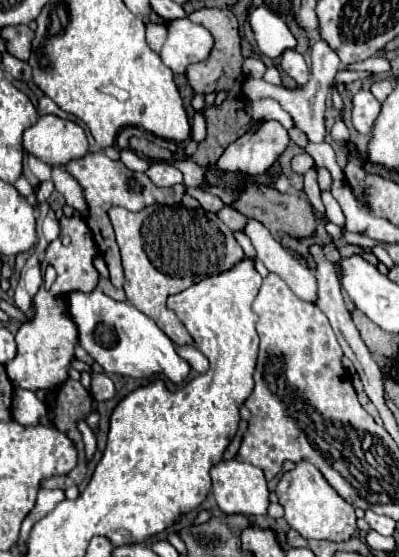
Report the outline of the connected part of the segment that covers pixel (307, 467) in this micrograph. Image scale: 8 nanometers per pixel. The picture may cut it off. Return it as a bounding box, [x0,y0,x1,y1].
[276,461,356,541]

